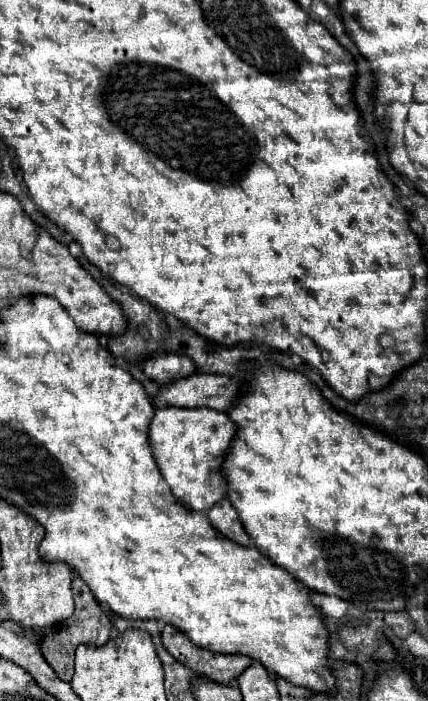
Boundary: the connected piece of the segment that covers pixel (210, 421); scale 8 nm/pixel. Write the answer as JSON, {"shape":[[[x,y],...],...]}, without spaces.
{"shape":[[[163,407],[155,411],[149,439],[155,449],[157,465],[171,485],[173,495],[193,511],[207,511],[225,497],[223,461],[237,433],[237,423],[223,411],[207,407]]]}

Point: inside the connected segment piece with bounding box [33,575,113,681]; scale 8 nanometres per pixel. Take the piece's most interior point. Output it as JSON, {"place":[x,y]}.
{"place":[89,624]}

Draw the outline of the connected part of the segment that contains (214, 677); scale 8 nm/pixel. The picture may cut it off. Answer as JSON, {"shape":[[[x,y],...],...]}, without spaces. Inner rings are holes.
{"shape":[[[165,625],[163,629],[163,645],[179,663],[215,683],[231,683],[243,673],[243,669],[253,663],[253,659],[245,655],[221,655],[195,647],[189,637],[185,637],[177,627],[171,625]]]}

